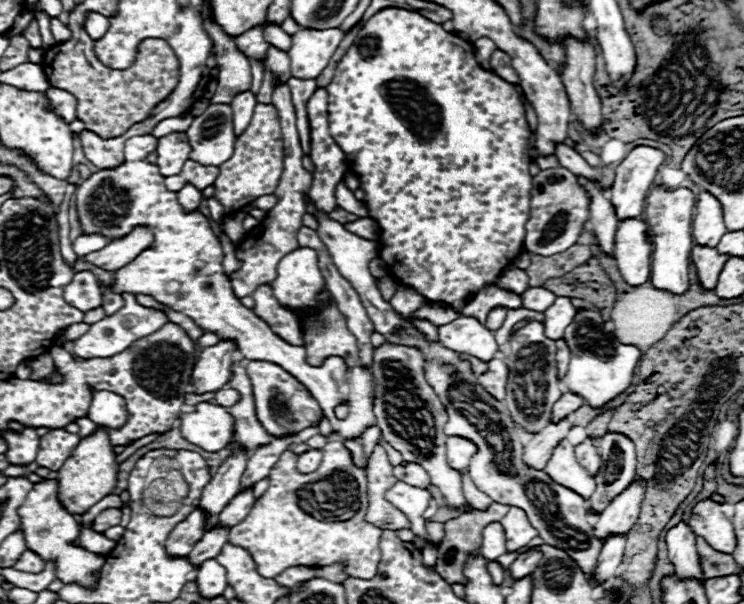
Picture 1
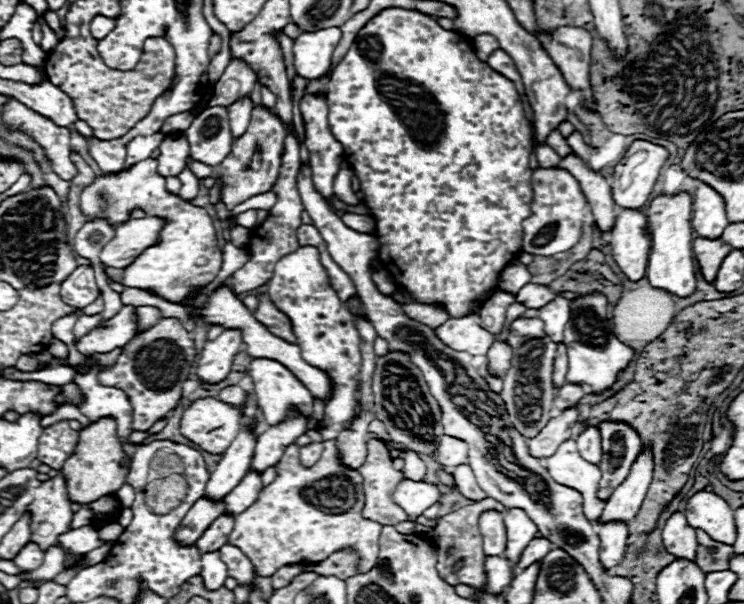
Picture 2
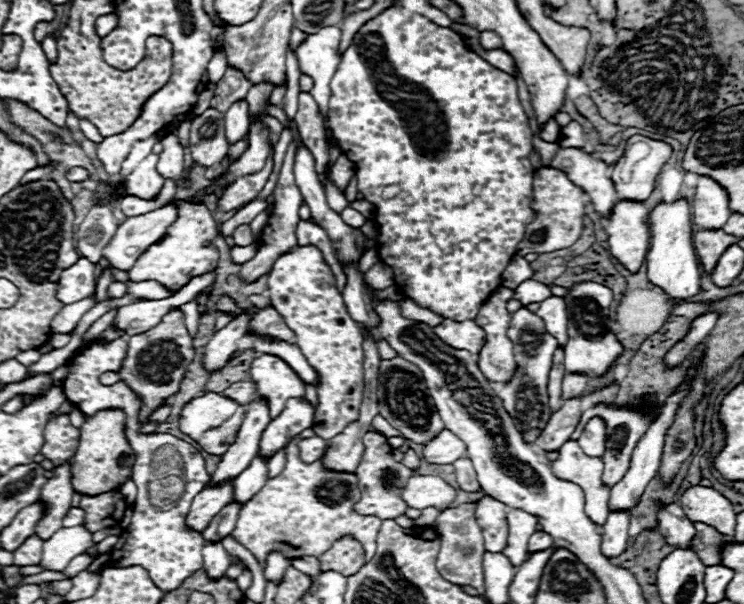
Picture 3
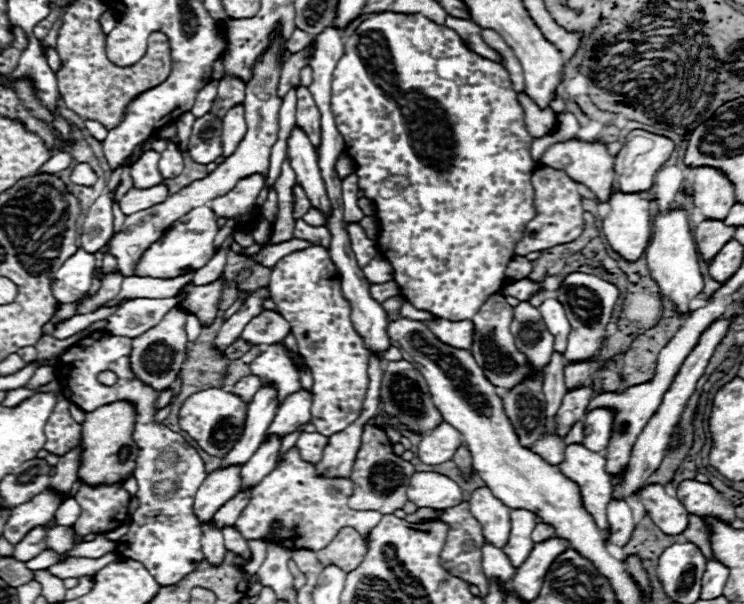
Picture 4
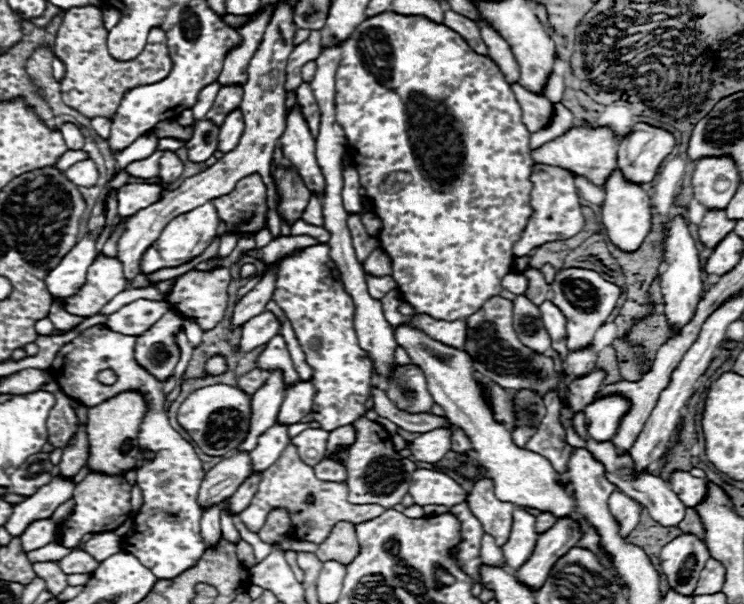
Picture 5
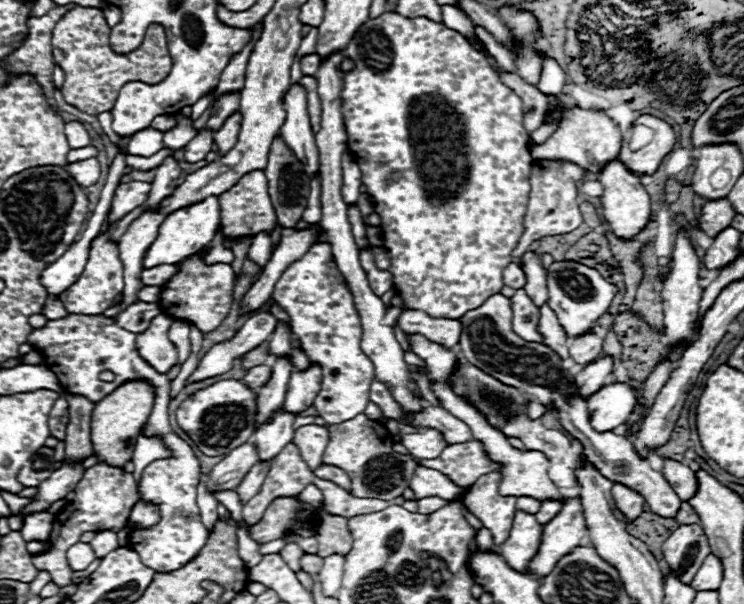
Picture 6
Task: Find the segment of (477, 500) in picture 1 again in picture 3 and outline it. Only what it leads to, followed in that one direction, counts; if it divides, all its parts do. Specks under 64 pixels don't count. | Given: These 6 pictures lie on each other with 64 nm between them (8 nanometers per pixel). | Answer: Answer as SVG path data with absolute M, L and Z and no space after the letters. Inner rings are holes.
M460 458L454 462L454 470L456 470L456 478L458 478L458 486L466 492L476 492L478 490L478 480L476 480L476 472L472 468L470 458Z

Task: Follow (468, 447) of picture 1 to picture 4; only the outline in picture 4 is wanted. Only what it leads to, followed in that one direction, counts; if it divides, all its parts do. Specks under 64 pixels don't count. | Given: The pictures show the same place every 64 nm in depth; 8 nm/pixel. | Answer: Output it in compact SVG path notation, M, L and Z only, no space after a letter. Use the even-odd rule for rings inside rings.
M442 422L440 426L436 426L436 430L432 430L432 434L426 434L420 440L416 456L424 464L442 464L454 456L460 444L462 444L460 432L456 432L450 424Z

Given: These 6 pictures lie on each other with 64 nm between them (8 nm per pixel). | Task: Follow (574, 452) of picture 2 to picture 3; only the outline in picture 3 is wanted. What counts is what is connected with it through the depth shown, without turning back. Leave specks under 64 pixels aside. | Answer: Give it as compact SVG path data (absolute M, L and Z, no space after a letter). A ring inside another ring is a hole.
M568 440L560 448L558 460L550 462L552 472L562 478L578 484L586 498L586 514L592 522L604 524L608 516L608 498L610 488L602 482L602 458L592 458L584 454L584 450L578 446L576 440Z

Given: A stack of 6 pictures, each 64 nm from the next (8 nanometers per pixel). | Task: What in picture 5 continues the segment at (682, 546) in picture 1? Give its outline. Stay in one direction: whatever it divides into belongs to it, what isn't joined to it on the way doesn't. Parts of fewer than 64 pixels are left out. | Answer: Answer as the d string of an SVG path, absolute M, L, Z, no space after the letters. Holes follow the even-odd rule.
M576 412L576 414L572 416L572 420L568 422L568 426L574 426L574 430L578 432L578 436L586 440L586 448L604 464L608 480L612 480L612 484L616 484L618 490L622 490L624 494L628 494L628 496L632 496L634 500L638 500L644 508L648 508L650 516L652 516L656 522L660 522L662 526L678 526L678 524L680 524L680 520L684 518L686 506L684 506L684 504L680 502L680 498L668 488L668 482L666 482L664 478L652 476L648 470L646 470L646 472L640 472L640 474L636 476L636 474L634 474L634 460L630 458L628 452L626 452L626 454L618 454L612 440L606 440L606 442L596 442L596 440L592 440L590 434L588 434L588 428L586 428L584 412Z

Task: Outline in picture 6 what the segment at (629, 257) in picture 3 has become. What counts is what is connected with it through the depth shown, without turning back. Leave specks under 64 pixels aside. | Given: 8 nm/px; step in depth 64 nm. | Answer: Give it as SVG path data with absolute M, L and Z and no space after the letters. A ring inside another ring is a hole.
M616 158L616 160L608 162L602 172L598 172L596 180L602 184L602 190L604 190L604 194L602 194L604 218L610 224L610 228L614 230L614 234L624 236L624 238L638 234L650 218L650 196L644 190L644 186L640 184L640 178L634 172L630 172L620 162L620 158Z

